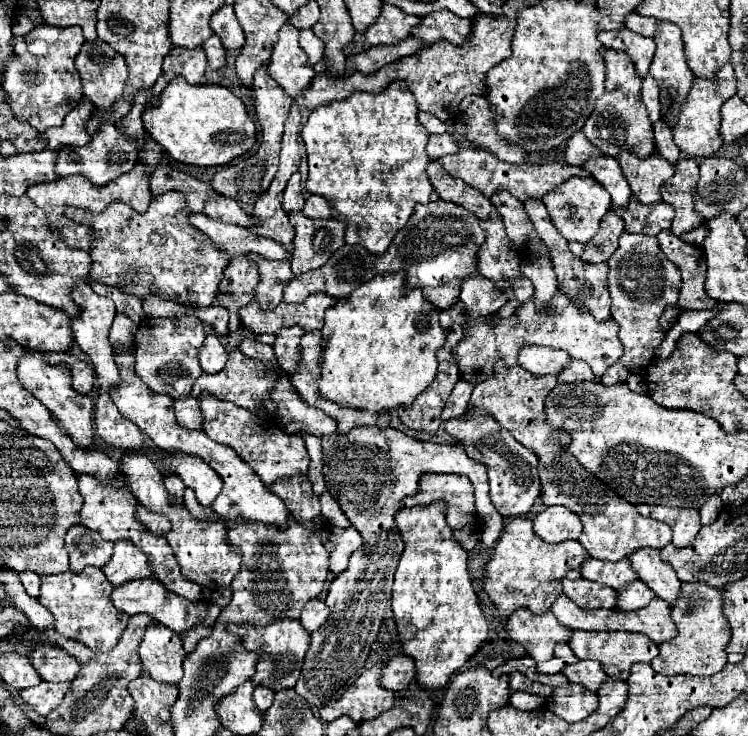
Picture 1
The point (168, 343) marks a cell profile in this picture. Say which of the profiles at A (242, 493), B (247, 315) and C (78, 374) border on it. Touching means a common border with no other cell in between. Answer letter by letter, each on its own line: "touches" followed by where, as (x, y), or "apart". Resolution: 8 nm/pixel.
A: touches (146, 384)
B: apart
C: apart

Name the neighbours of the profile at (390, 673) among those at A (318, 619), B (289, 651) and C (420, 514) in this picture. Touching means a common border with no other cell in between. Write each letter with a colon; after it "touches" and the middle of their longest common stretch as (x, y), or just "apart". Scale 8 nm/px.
A: apart
B: apart
C: touches (414, 663)

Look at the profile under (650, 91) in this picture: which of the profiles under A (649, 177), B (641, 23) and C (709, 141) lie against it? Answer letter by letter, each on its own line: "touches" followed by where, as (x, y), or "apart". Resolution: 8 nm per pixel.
A: apart
B: apart
C: apart

